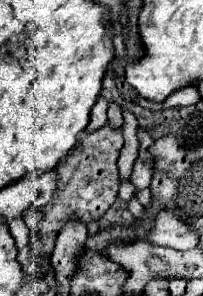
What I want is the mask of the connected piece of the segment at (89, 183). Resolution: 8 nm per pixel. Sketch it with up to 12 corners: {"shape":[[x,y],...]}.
{"shape":[[108,124],[60,164],[58,190],[40,222],[52,252],[62,222],[90,222],[120,186],[122,132]]}

